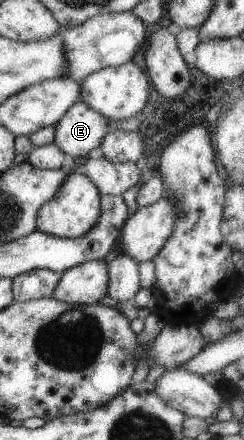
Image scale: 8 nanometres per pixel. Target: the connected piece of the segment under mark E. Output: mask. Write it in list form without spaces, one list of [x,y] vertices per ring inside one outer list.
[[[77,100],[54,126],[53,143],[67,157],[75,160],[92,155],[109,131],[109,120]]]

